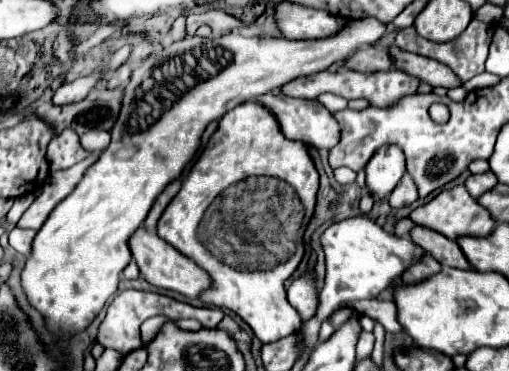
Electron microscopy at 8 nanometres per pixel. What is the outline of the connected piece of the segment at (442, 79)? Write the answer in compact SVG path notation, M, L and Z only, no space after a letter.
M390 46L388 50L392 50L392 56L396 58L394 70L398 68L400 72L410 74L410 76L414 76L420 82L426 82L430 86L444 86L444 88L460 86L460 80L456 78L456 74L452 74L452 70L448 70L448 66L444 66L436 60L428 60L420 54L402 52L396 46Z

